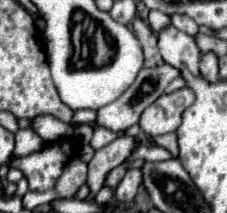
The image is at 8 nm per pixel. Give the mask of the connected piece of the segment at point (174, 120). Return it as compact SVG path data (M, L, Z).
M184 86L172 94L162 94L154 104L150 104L140 116L140 128L148 136L176 132L180 126L180 116L184 108L194 102L194 92Z

